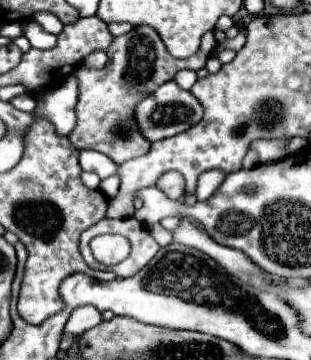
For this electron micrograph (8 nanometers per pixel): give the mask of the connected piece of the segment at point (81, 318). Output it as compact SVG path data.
M85 305L85 307L75 307L73 311L71 311L71 317L69 317L69 321L67 321L67 333L73 333L73 335L83 335L89 327L93 327L93 325L97 325L97 323L101 323L103 319L101 319L101 313L95 309L93 311L93 307L89 307L89 305Z

